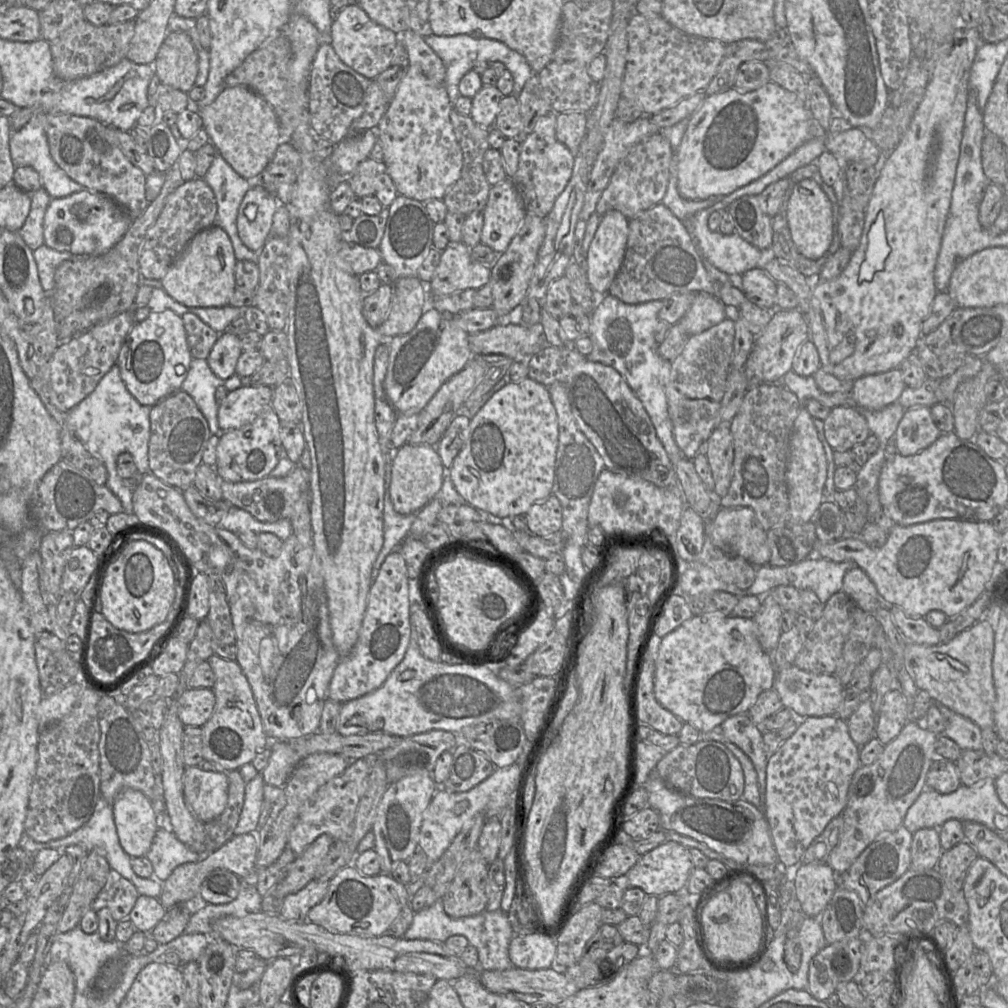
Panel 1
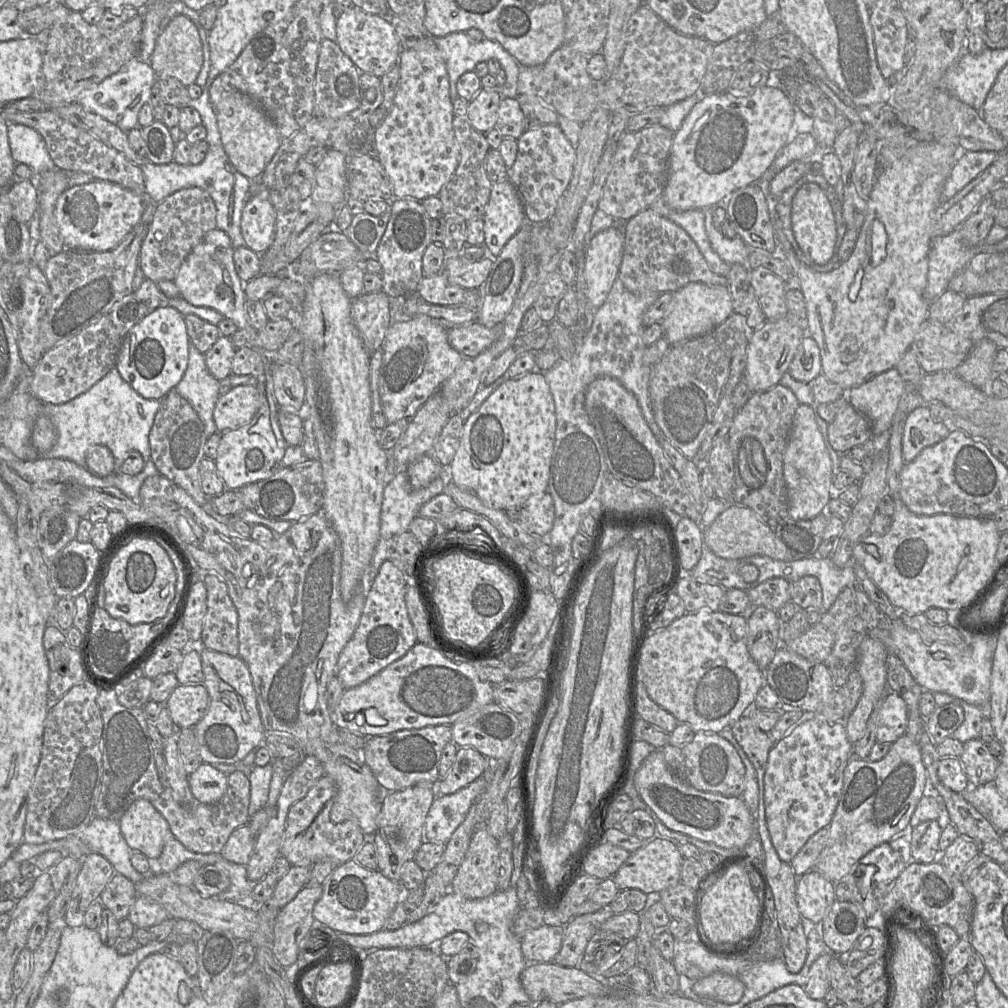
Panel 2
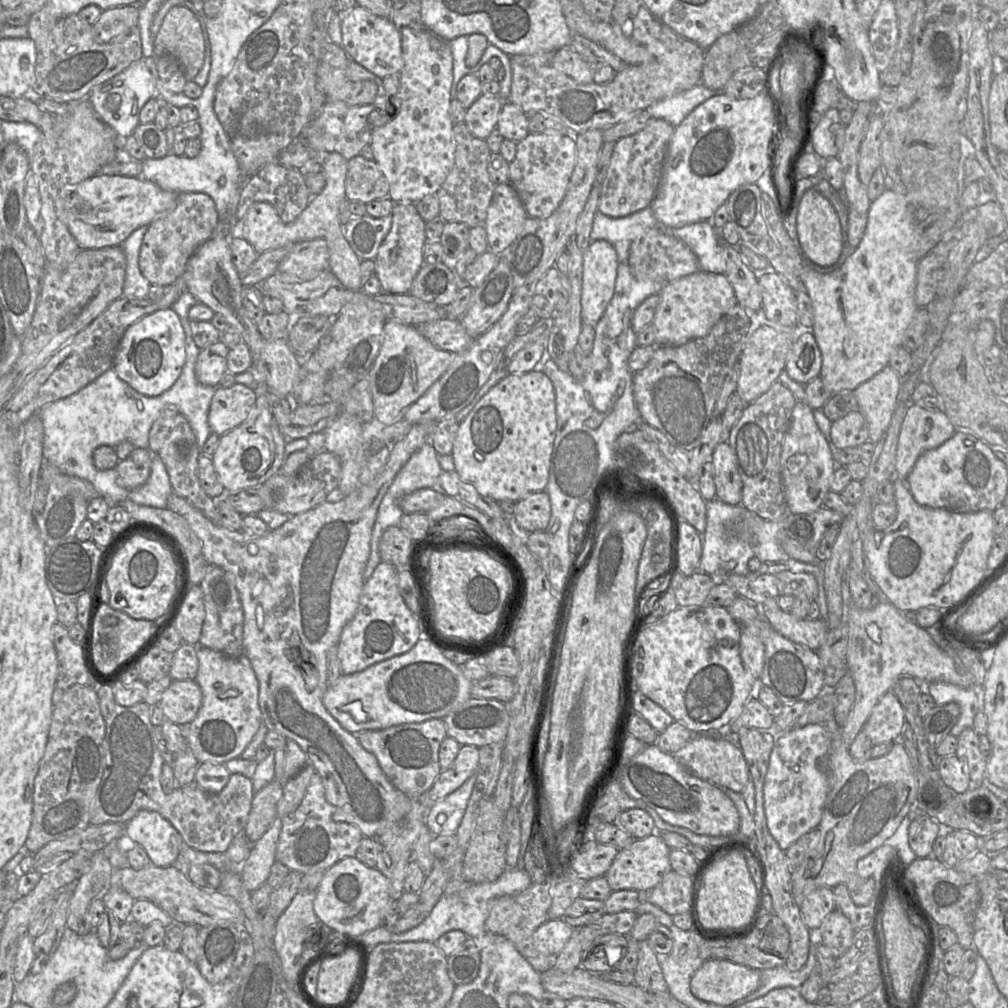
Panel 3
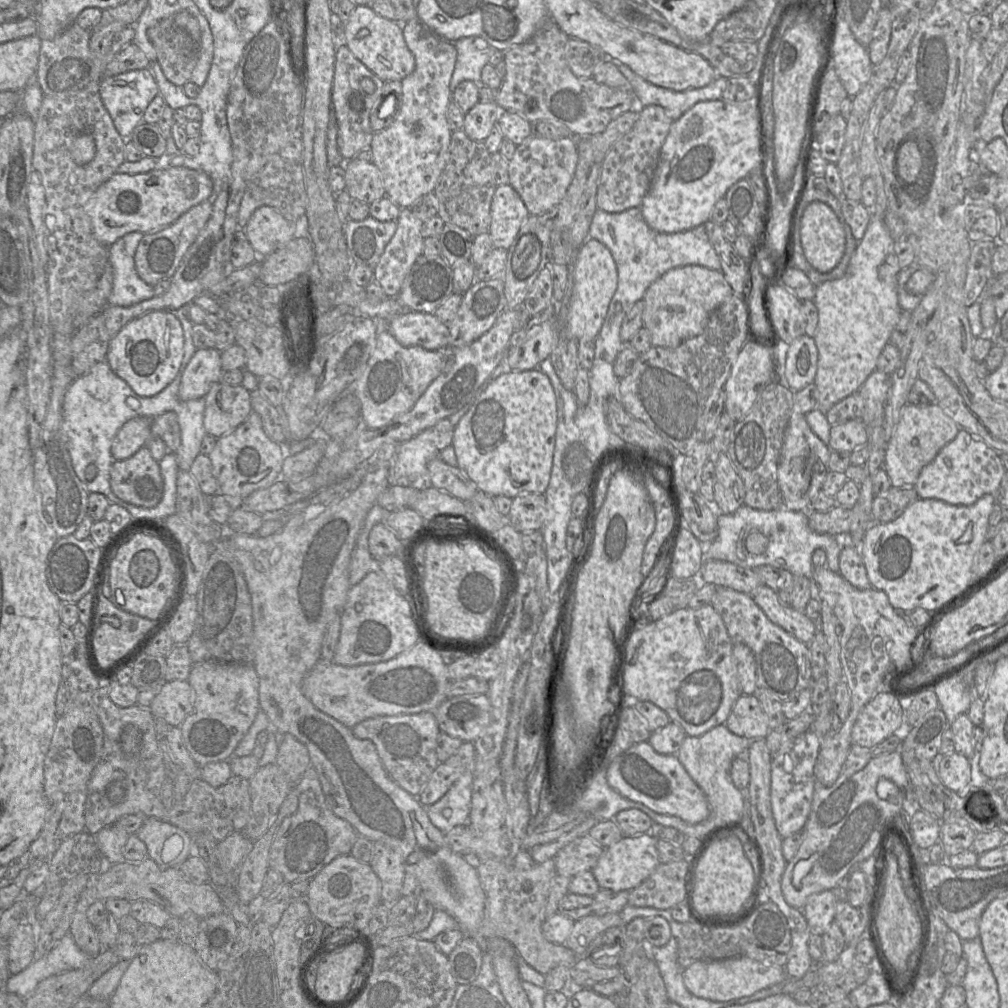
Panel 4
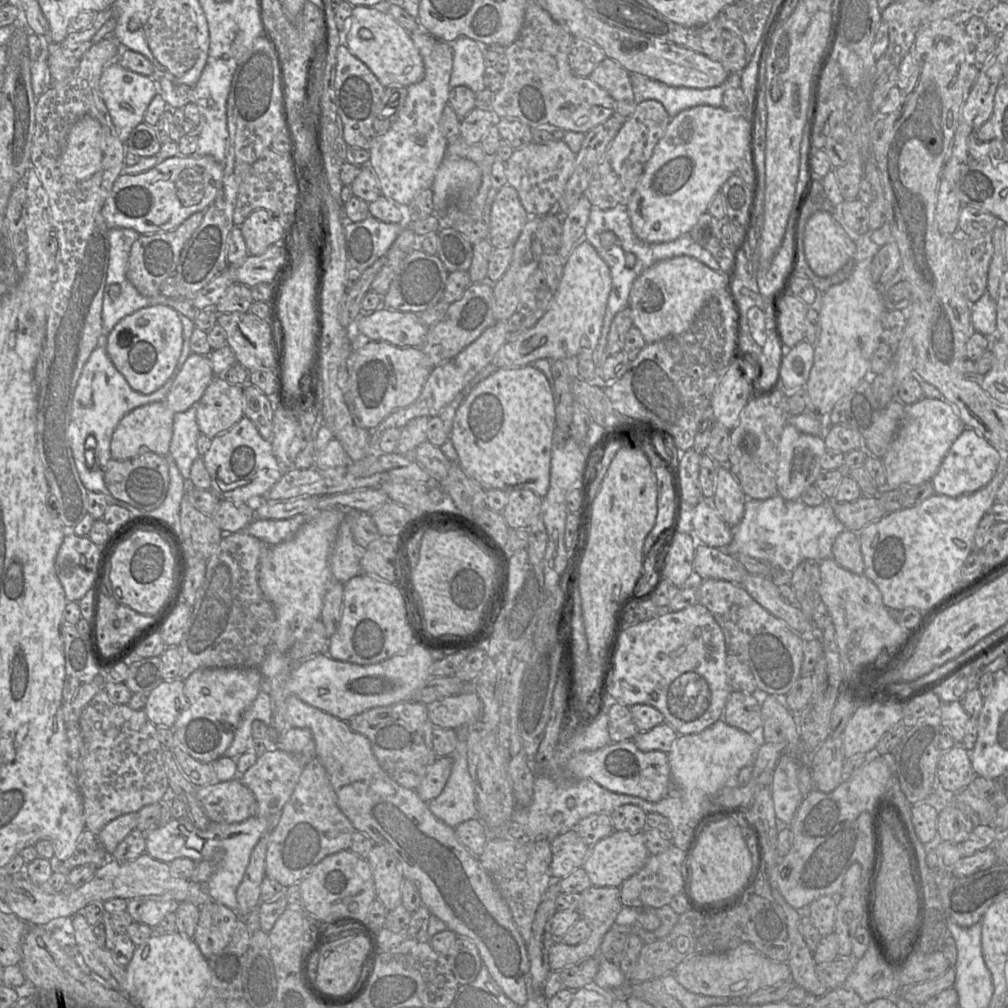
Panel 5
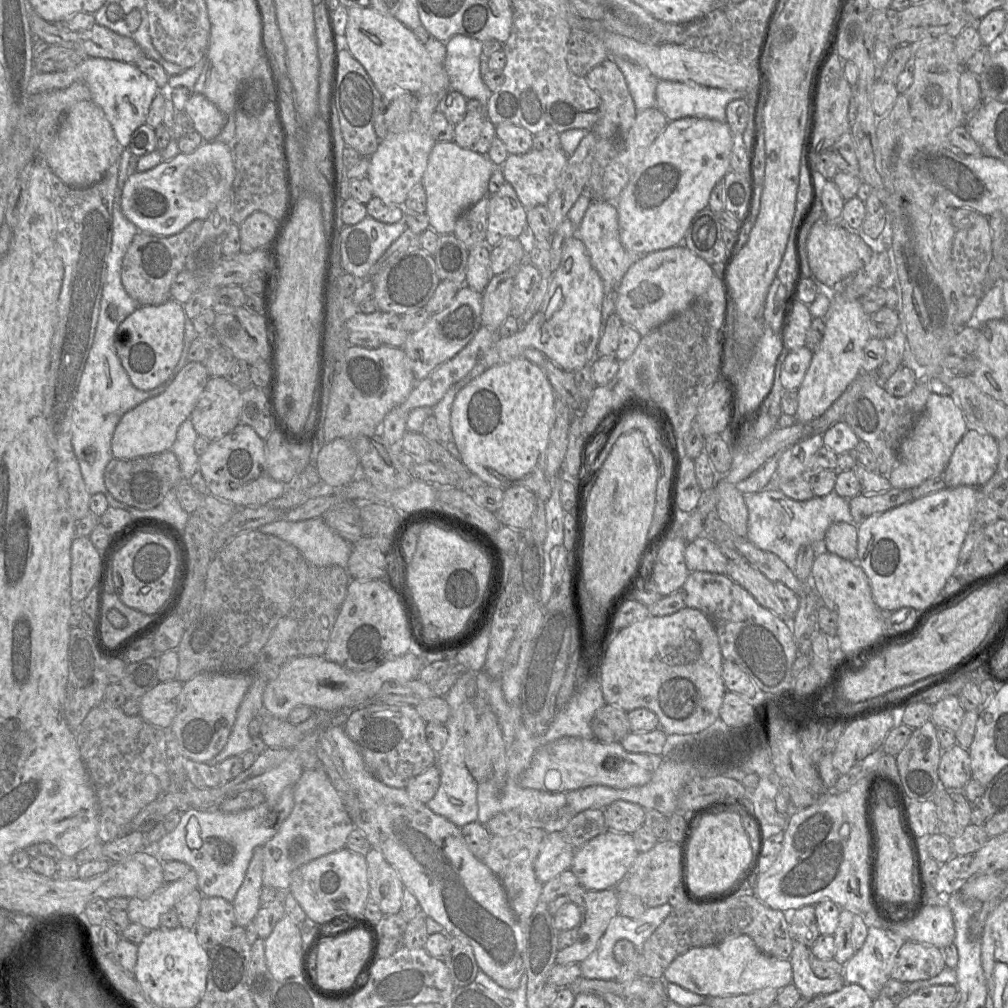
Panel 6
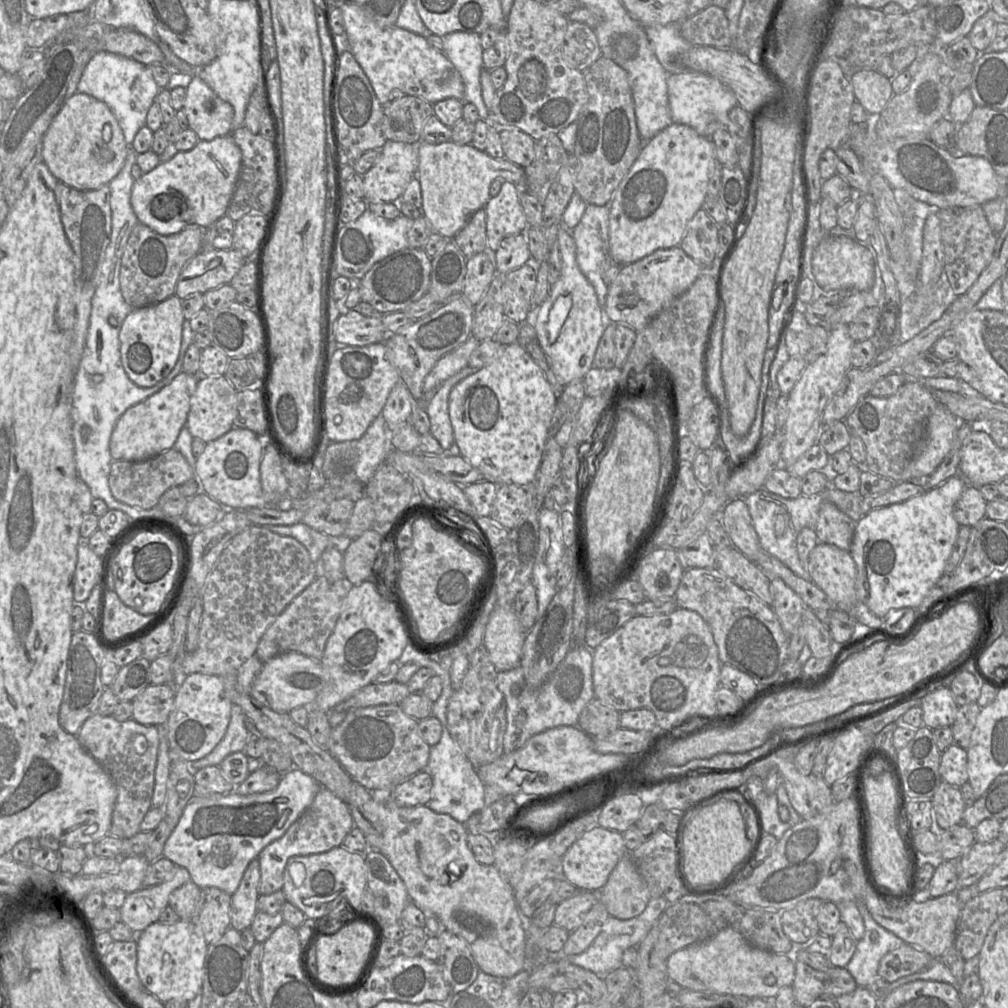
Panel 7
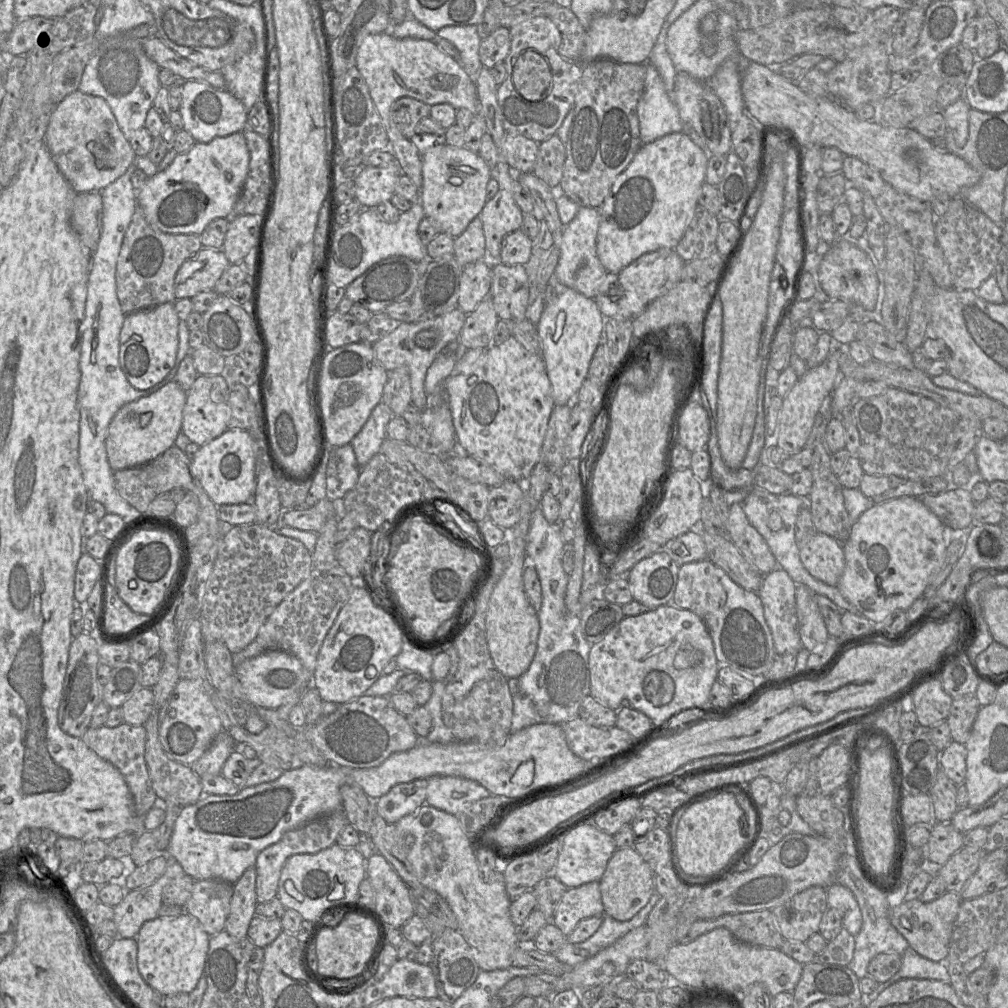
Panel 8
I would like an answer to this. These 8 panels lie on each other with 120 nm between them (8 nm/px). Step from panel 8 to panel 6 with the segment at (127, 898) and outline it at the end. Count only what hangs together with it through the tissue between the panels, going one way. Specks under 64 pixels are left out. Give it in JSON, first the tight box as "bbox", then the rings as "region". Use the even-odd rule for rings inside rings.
{"bbox":[126,869,198,930],"region":[[[190,869],[182,878],[165,883],[161,888],[150,896],[130,898],[126,909],[131,923],[137,923],[147,930],[159,927],[160,917],[171,909],[175,904],[191,891],[198,889],[197,874]]]}

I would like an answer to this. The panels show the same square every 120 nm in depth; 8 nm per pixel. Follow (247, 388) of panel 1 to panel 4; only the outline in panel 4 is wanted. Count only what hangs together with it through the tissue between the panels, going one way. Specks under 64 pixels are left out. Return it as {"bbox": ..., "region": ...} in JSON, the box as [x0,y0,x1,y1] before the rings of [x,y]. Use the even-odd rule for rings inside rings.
{"bbox":[205,383,253,438],"region":[[[215,383],[205,396],[206,433],[220,438],[244,423],[253,412],[250,393],[242,385]]]}

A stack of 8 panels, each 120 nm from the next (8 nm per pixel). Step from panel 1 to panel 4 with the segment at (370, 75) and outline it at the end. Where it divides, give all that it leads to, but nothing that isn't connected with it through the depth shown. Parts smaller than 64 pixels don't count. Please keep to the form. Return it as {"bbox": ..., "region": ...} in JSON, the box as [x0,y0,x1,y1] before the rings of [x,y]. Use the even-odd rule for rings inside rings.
{"bbox":[344,5,415,81],"region":[[[357,5],[344,27],[346,46],[381,80],[402,81],[415,69],[415,57],[408,48],[402,24],[377,14],[370,5]]]}

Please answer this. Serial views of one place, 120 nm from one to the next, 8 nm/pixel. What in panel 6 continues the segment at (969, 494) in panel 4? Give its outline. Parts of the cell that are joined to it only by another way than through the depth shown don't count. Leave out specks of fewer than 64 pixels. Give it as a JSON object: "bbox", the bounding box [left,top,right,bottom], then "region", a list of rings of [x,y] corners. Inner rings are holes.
{"bbox":[943,430,998,488],"region":[[[968,430],[943,472],[946,488],[961,485],[981,488],[996,472],[998,459],[998,443],[994,437]]]}

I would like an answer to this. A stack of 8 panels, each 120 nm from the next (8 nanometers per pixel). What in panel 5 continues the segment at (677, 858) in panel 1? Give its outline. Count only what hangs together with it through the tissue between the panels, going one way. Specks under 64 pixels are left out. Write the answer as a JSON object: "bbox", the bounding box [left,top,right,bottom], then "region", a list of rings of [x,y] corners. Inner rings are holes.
{"bbox":[582,831,649,887],"region":[[[614,831],[591,846],[582,868],[589,876],[592,886],[620,887],[645,865],[649,856],[643,832]]]}

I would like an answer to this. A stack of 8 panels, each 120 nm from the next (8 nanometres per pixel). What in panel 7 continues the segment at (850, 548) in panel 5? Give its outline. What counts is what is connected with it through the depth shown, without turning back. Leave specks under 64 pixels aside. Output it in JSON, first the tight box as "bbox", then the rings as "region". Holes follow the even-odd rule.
{"bbox":[814,503,855,551],"region":[[[822,503],[814,527],[818,543],[832,544],[840,549],[850,551],[855,524],[835,504]]]}

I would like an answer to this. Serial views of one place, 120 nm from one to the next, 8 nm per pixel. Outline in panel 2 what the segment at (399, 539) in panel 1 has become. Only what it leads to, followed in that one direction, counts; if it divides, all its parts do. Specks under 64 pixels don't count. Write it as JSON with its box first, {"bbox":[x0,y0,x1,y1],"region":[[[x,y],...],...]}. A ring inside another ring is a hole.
{"bbox":[361,471,444,594],"region":[[[399,471],[384,487],[383,501],[380,514],[380,533],[377,546],[369,567],[367,568],[364,578],[361,582],[361,589],[366,594],[374,581],[381,564],[388,560],[390,541],[404,533],[409,531],[409,526],[413,519],[419,515],[420,507],[434,498],[435,496],[444,492],[444,482],[442,478],[438,477],[432,481],[427,487],[421,489],[414,489],[409,483],[408,476],[405,471]]]}

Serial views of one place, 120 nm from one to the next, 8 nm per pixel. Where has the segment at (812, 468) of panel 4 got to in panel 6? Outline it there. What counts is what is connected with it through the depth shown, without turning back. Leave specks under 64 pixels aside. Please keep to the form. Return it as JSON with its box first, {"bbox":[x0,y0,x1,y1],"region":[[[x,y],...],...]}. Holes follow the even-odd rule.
{"bbox":[777,434,823,479],"region":[[[816,434],[788,448],[780,457],[777,477],[793,479],[809,472],[809,460],[823,444],[823,435]]]}

